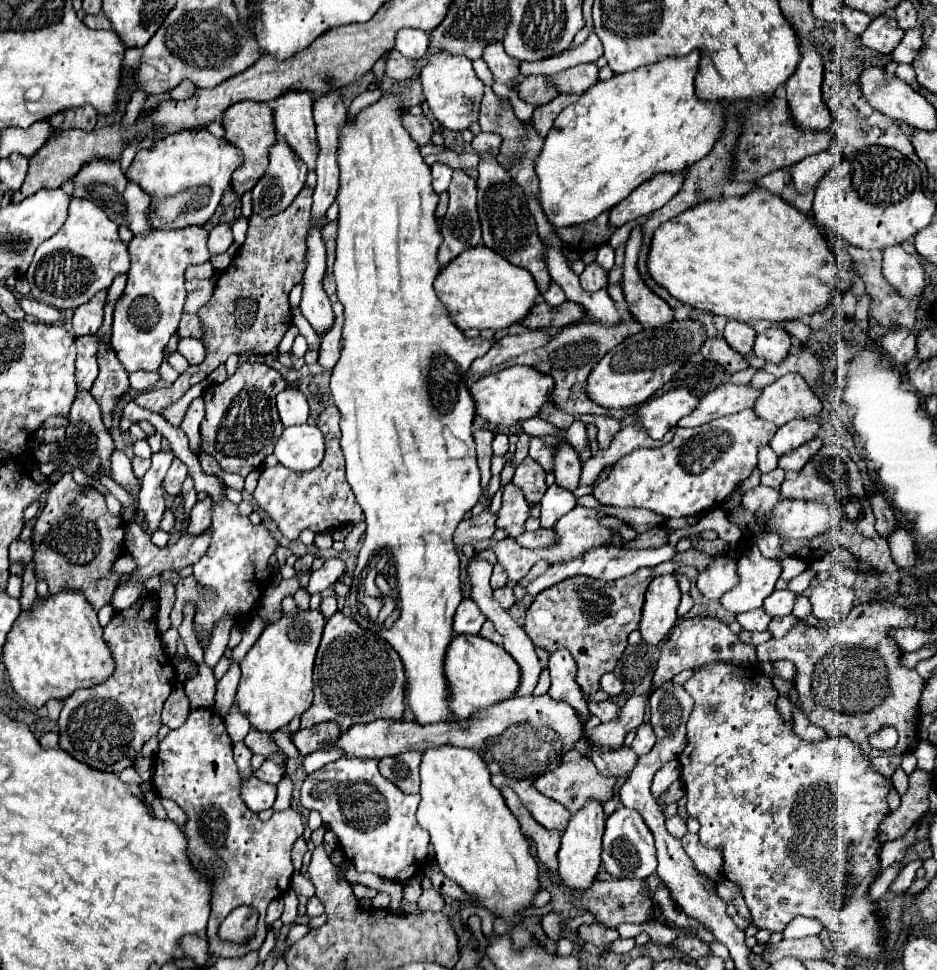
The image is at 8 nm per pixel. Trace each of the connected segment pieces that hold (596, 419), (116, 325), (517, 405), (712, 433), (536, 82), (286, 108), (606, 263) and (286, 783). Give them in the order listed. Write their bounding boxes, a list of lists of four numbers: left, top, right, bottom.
[[579,414,621,450],[111,226,211,370],[471,366,553,426],[593,408,777,518],[519,76,559,106],[271,90,317,170],[595,243,615,270],[273,776,293,810]]

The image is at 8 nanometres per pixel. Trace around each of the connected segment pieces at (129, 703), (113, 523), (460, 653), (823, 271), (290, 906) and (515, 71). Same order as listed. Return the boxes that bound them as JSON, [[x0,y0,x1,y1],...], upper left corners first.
[[59,598,175,774],[33,472,127,610],[445,634,519,718],[647,186,851,324],[281,890,297,926],[483,42,519,88]]

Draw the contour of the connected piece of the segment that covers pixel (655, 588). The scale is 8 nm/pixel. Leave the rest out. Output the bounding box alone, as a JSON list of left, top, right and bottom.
[639,574,681,644]

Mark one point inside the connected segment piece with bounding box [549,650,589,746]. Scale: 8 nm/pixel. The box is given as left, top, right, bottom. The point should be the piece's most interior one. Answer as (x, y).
(562, 668)

